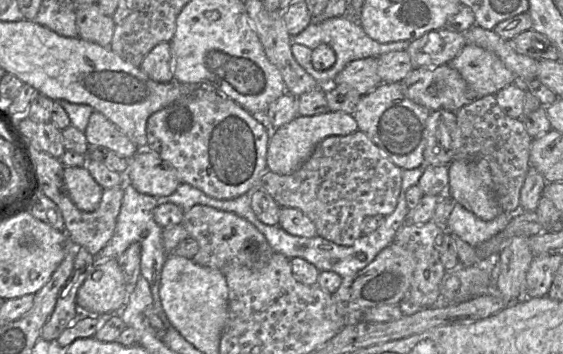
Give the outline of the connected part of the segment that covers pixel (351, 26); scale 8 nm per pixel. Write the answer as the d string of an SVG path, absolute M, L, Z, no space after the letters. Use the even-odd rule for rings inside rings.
M347 16L330 18L321 22L311 22L298 35L292 37L291 50L298 64L309 73L320 85L331 85L336 76L352 61L368 57L380 57L392 51L406 50L412 41L379 43L370 38L359 22ZM320 44L329 45L336 54L334 65L326 70L316 70L311 61L312 49Z

